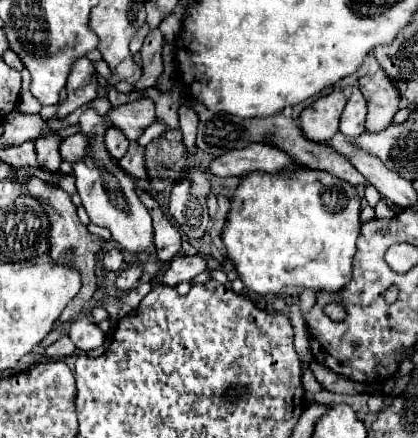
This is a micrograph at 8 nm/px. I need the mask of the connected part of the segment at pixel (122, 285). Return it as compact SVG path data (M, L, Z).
M131 265L129 269L125 269L125 271L119 273L119 277L117 277L117 289L119 291L129 291L131 287L135 287L135 283L137 283L139 277L141 277L141 267Z

